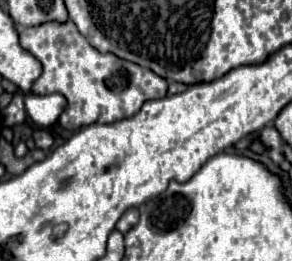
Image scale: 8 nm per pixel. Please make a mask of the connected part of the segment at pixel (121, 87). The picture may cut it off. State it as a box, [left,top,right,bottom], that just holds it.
[20,21,168,131]

